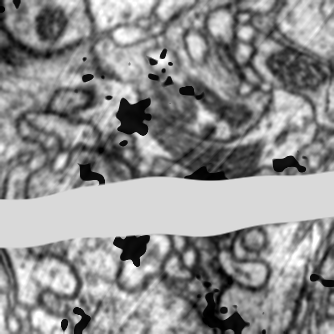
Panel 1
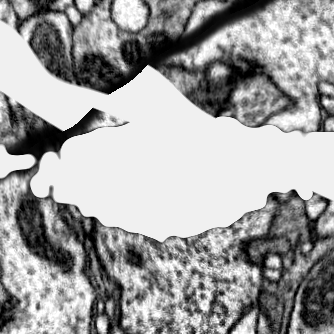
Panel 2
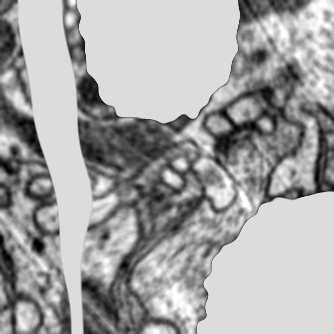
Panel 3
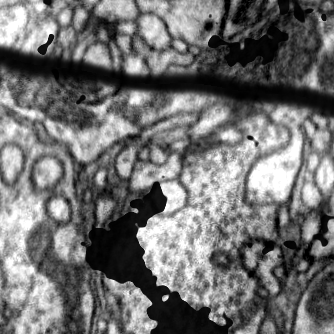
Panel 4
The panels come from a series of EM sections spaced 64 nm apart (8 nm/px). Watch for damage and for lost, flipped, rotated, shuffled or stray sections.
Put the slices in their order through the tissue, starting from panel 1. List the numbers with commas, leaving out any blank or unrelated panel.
1, 3, 4, 2

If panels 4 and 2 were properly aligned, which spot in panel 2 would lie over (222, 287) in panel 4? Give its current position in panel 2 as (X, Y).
(220, 282)

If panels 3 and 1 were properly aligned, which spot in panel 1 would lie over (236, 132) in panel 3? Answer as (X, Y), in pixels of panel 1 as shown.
(102, 153)

